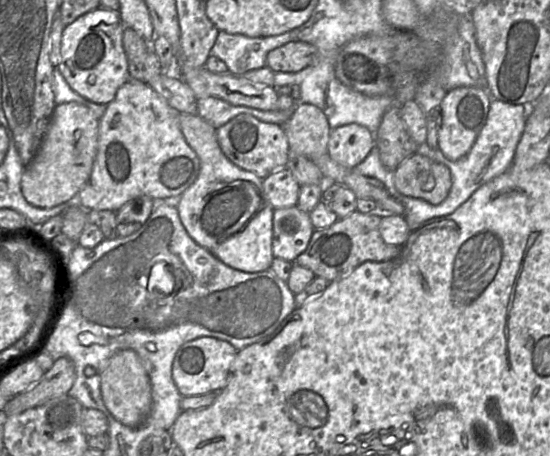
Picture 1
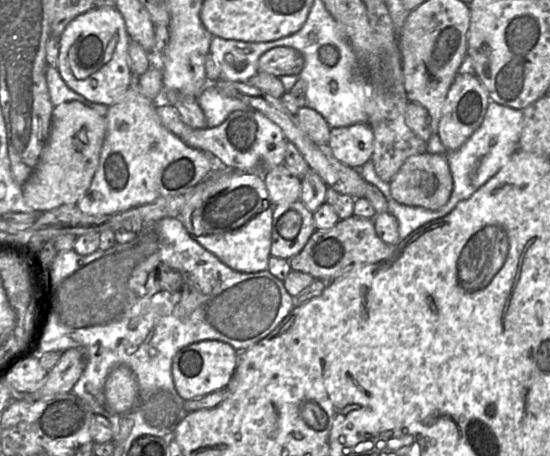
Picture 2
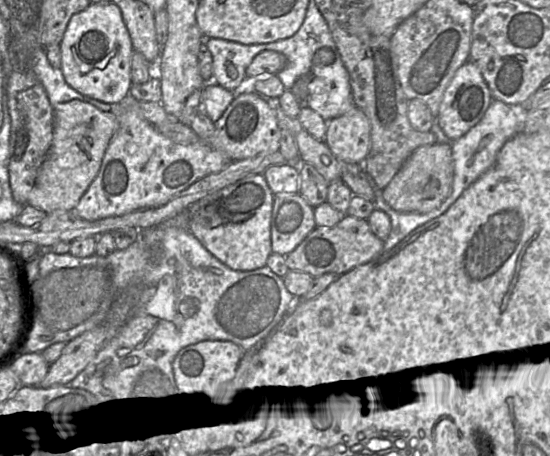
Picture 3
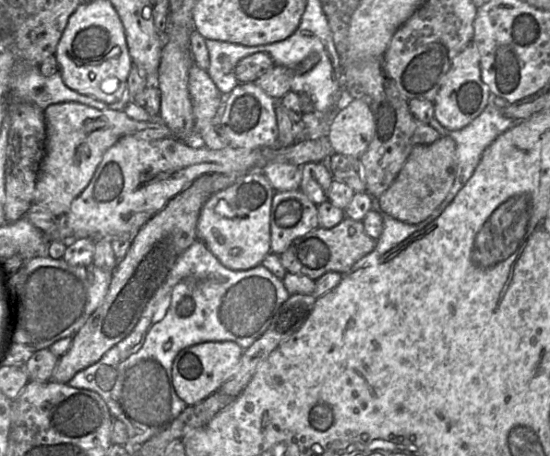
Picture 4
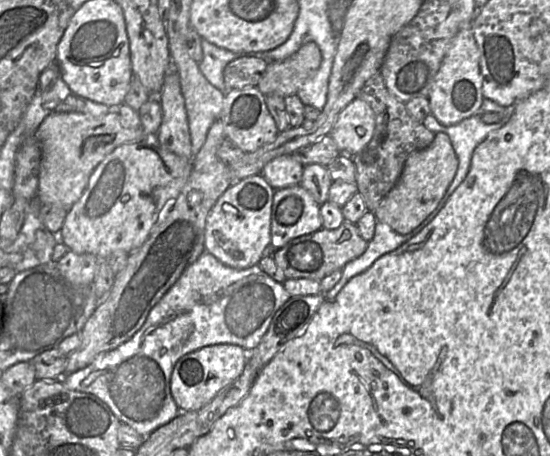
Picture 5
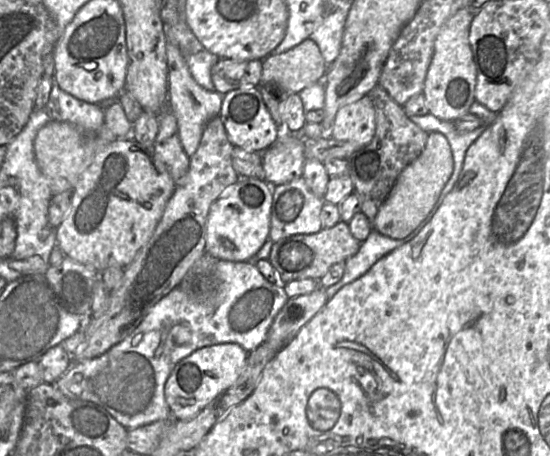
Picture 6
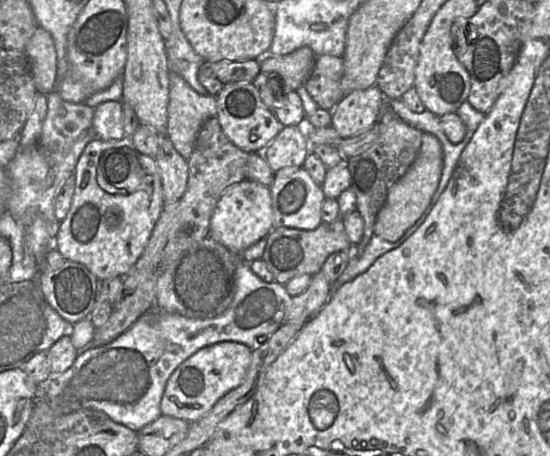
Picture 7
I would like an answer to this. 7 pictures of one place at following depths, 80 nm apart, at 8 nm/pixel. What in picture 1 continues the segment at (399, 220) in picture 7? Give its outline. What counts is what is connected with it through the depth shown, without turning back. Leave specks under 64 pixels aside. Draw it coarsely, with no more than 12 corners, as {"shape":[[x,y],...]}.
{"shape":[[413,154],[394,171],[404,196],[439,205],[452,178],[444,164]]}

